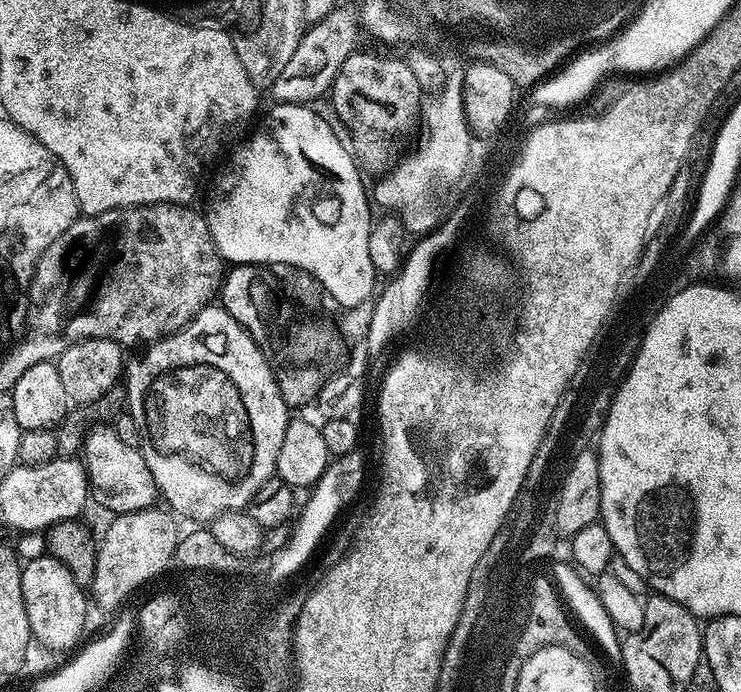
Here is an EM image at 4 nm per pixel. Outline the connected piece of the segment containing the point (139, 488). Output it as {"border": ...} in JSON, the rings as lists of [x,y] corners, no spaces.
{"border":[[[115,427],[92,428],[82,436],[82,463],[88,483],[100,491],[100,500],[112,514],[142,511],[157,503],[158,493],[154,474],[146,466],[146,458],[136,444],[122,442]]]}

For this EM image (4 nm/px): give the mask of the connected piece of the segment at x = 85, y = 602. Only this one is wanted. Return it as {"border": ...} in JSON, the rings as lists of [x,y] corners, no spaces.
{"border":[[[41,554],[21,567],[20,577],[26,618],[30,622],[35,643],[45,644],[56,652],[64,652],[72,647],[75,649],[81,643],[80,635],[88,624],[90,600],[85,589],[80,588],[78,582],[74,582],[74,574],[70,574],[70,570],[66,570],[66,566],[58,562],[58,558]]]}

